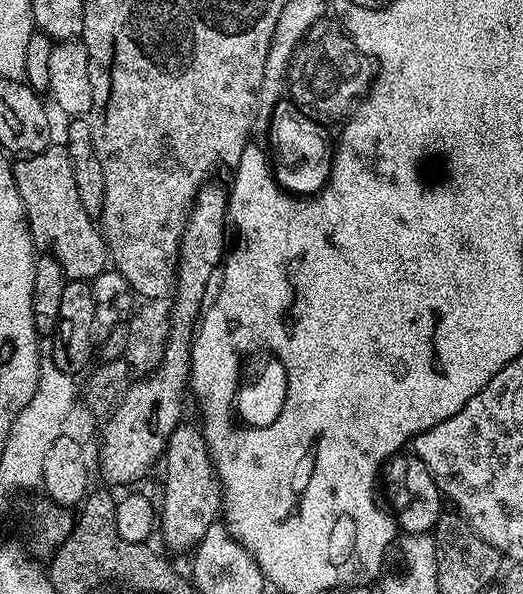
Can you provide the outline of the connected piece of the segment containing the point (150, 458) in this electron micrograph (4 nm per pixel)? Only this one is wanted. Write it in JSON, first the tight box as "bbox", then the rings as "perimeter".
{"bbox":[104,314,189,482],"perimeter":[[[173,314],[171,325],[176,327],[178,333],[174,339],[168,359],[151,381],[143,382],[128,394],[127,401],[120,407],[119,413],[111,417],[111,421],[104,425],[104,474],[112,478],[112,482],[128,482],[128,478],[140,478],[140,474],[153,473],[154,468],[163,459],[168,445],[164,438],[170,440],[174,432],[172,423],[180,425],[182,419],[177,415],[179,405],[180,385],[184,379],[184,342],[189,335],[186,321],[178,320],[178,314]]]}

